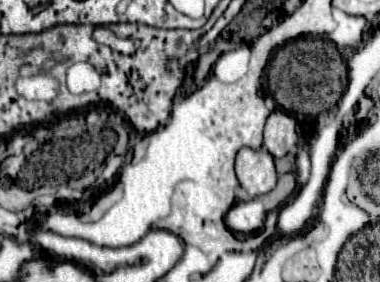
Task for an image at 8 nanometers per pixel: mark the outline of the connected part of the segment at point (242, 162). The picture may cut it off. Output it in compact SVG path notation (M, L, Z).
M242 147L236 155L236 175L240 185L252 195L264 195L276 187L278 173L274 169L274 157L260 149Z

